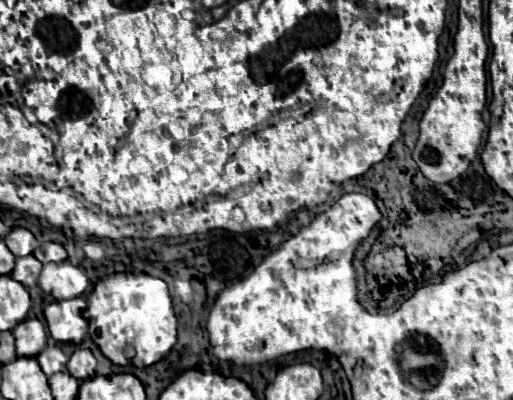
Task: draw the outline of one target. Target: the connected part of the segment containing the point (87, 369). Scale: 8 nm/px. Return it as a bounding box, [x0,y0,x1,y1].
[68,348,96,380]

